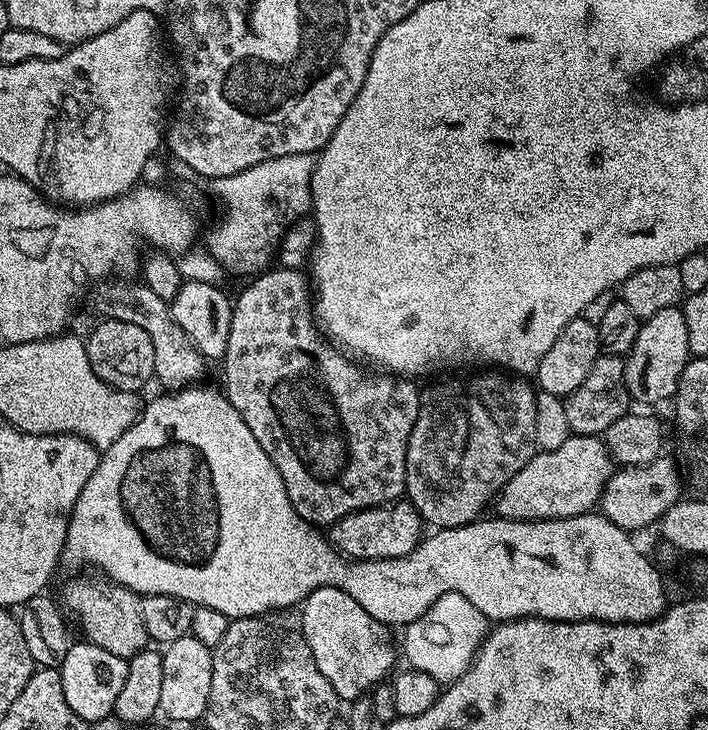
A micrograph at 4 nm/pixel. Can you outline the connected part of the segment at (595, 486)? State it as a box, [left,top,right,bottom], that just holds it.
[494,435,614,520]

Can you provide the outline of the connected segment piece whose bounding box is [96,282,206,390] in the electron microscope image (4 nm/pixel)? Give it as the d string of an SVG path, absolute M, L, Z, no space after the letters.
M142 282L136 284L116 284L112 288L104 288L96 296L96 308L101 317L117 320L118 322L131 322L133 326L142 326L146 334L150 334L150 342L154 342L154 370L155 379L160 380L161 389L179 390L195 385L204 376L206 361L190 342L190 338L174 322L169 305L154 290L147 288Z

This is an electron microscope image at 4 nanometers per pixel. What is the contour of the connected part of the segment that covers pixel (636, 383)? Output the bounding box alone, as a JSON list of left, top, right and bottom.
[625,307,690,404]

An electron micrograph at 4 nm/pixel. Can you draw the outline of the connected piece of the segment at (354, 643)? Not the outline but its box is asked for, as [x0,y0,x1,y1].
[299,587,398,702]

